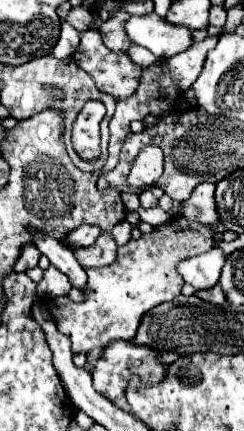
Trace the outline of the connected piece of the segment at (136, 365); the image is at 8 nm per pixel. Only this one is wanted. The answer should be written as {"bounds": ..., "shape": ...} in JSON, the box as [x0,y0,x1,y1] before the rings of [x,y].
{"bounds":[92,341,166,415],"shape":[[[114,341],[112,345],[108,345],[100,353],[100,359],[94,365],[94,371],[92,371],[94,389],[100,395],[104,395],[110,403],[114,403],[118,409],[122,409],[122,411],[132,415],[130,405],[126,403],[126,389],[128,389],[130,377],[134,377],[134,375],[138,375],[144,385],[156,385],[156,383],[160,383],[164,379],[166,365],[160,361],[160,355],[152,347],[144,347],[144,345],[138,347],[132,341]]]}

